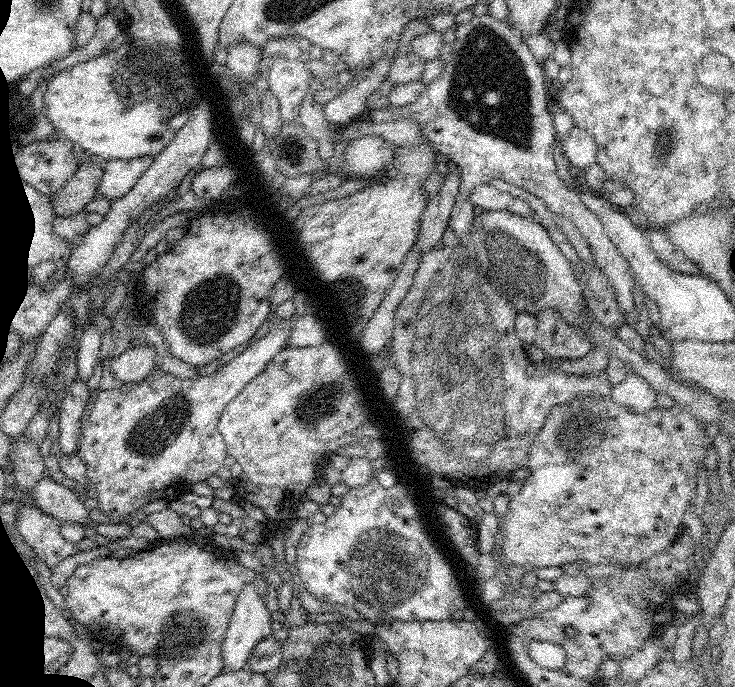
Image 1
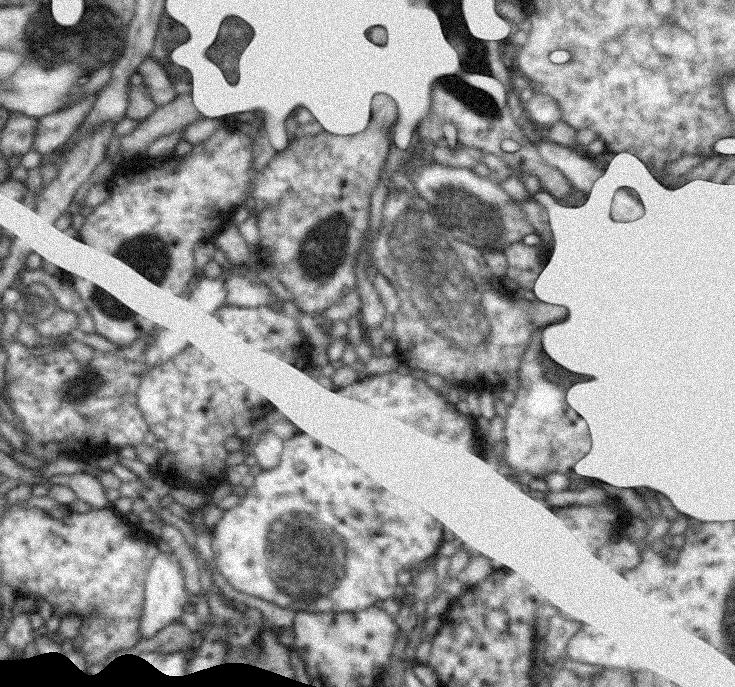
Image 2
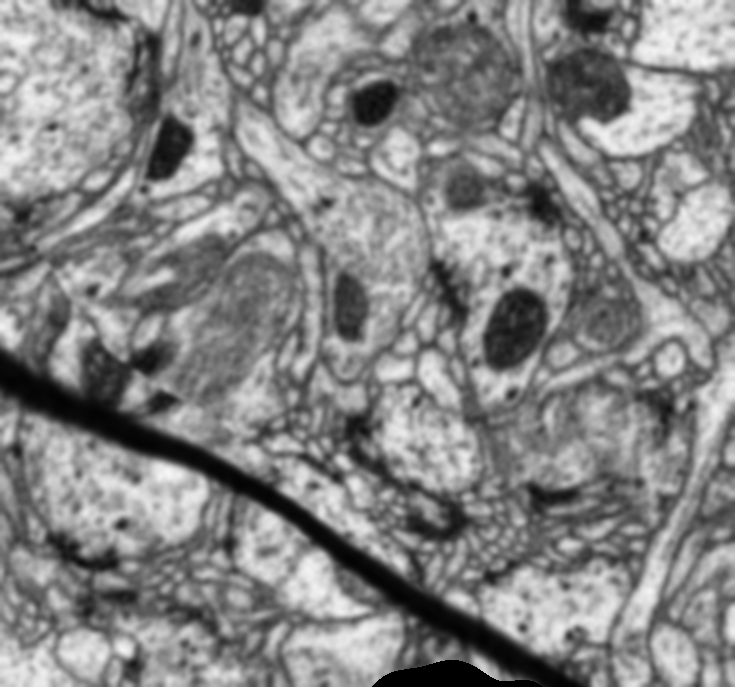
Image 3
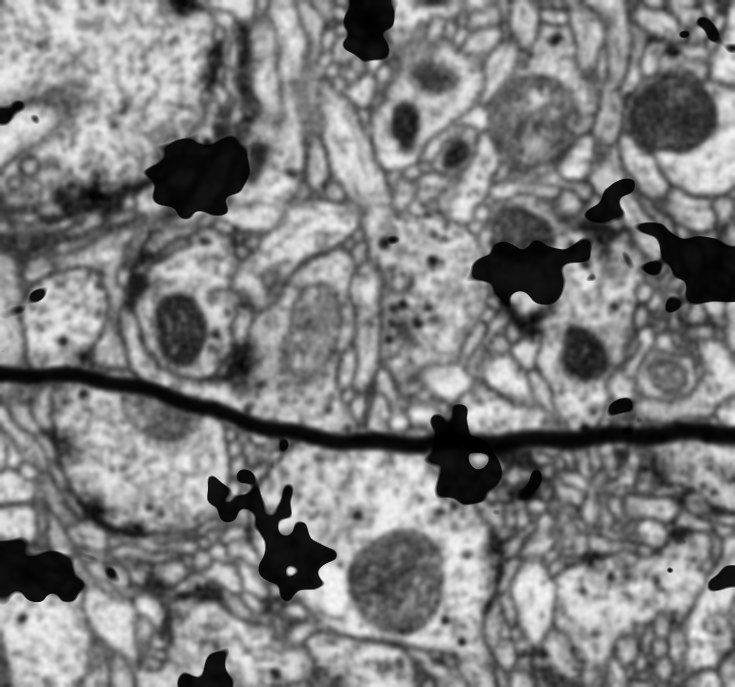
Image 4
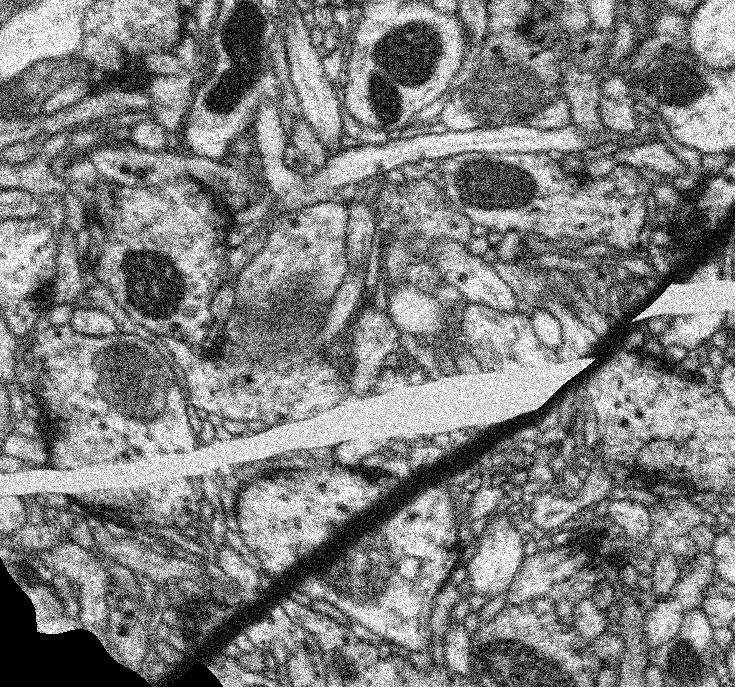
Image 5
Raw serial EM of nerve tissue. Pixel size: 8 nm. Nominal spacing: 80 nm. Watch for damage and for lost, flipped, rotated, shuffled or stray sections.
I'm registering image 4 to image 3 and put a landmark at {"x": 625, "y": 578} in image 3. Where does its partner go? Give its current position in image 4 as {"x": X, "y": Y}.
{"x": 706, "y": 556}

